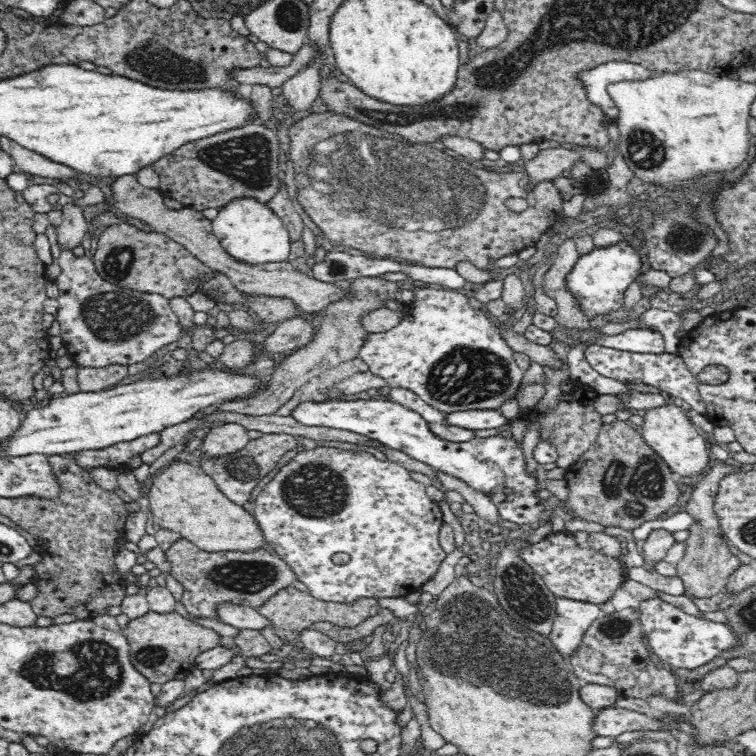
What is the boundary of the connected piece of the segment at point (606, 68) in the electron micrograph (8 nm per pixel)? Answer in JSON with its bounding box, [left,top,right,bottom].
[576,61,654,119]

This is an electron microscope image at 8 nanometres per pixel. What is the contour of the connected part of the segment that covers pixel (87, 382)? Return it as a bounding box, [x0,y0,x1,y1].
[74,363,128,392]

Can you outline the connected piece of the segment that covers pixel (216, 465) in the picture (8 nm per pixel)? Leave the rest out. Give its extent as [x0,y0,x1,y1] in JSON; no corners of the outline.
[199,433,298,506]

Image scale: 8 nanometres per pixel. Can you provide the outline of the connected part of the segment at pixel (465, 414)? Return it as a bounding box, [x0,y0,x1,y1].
[447,408,510,430]

